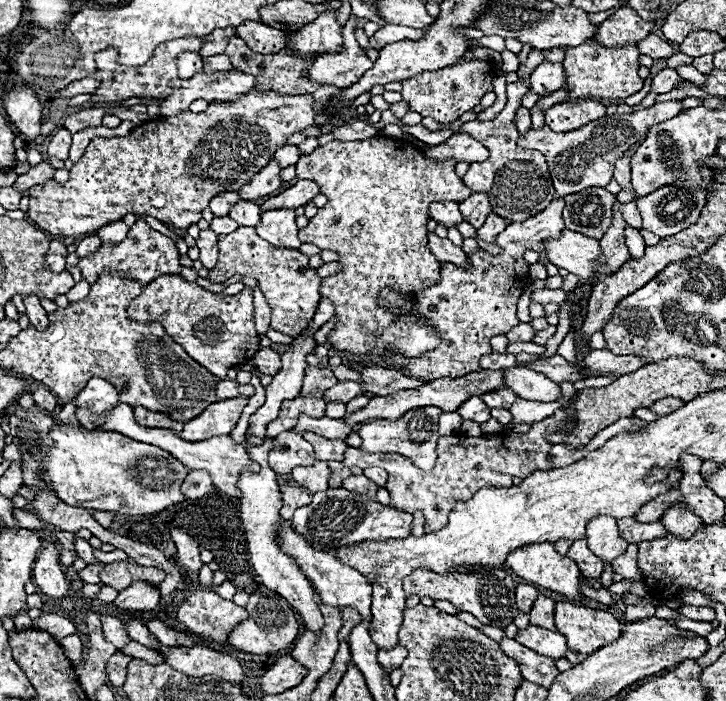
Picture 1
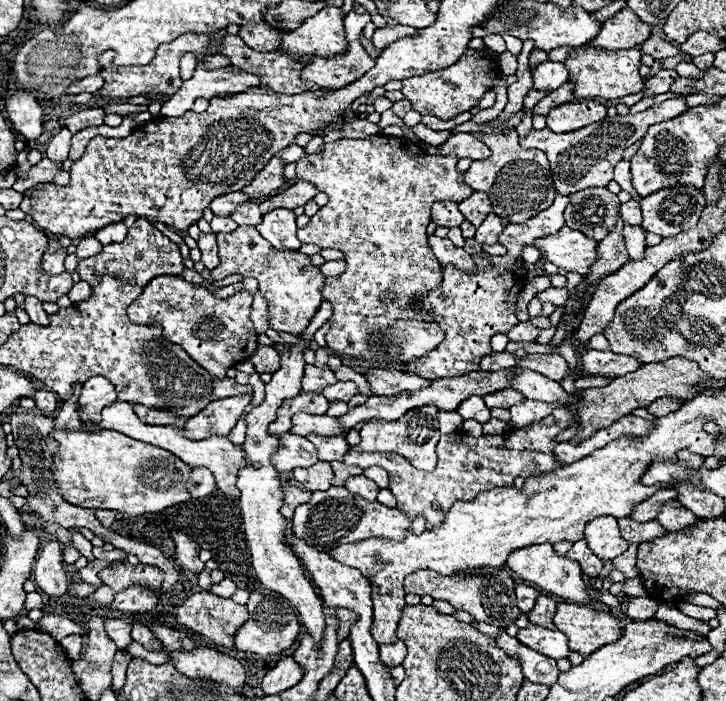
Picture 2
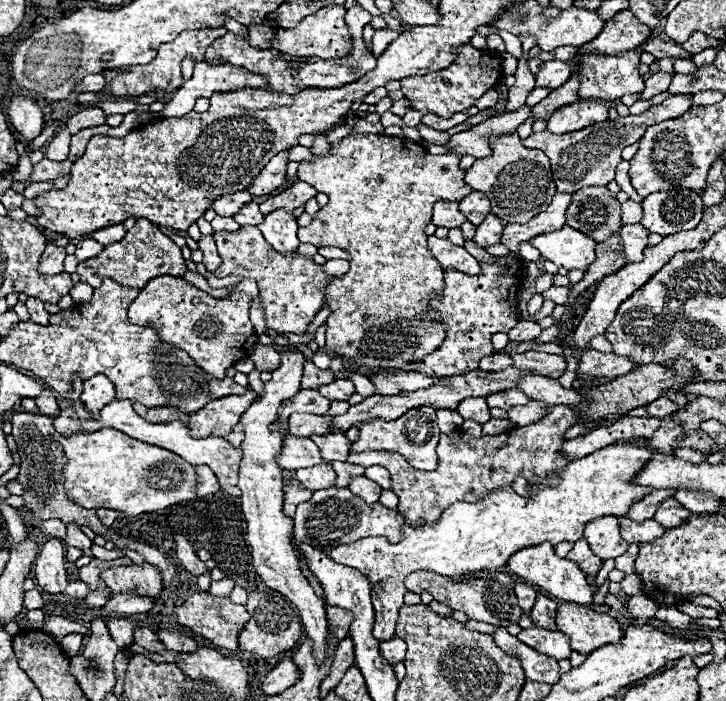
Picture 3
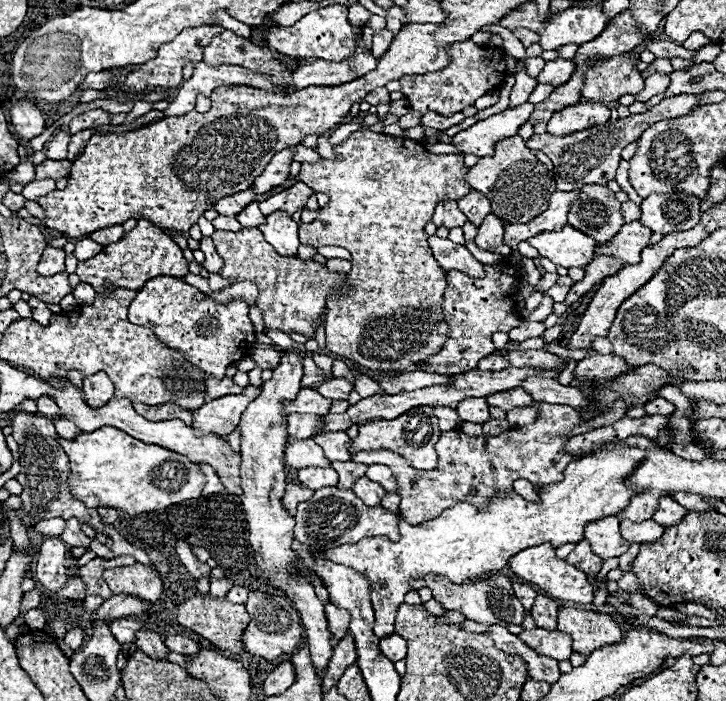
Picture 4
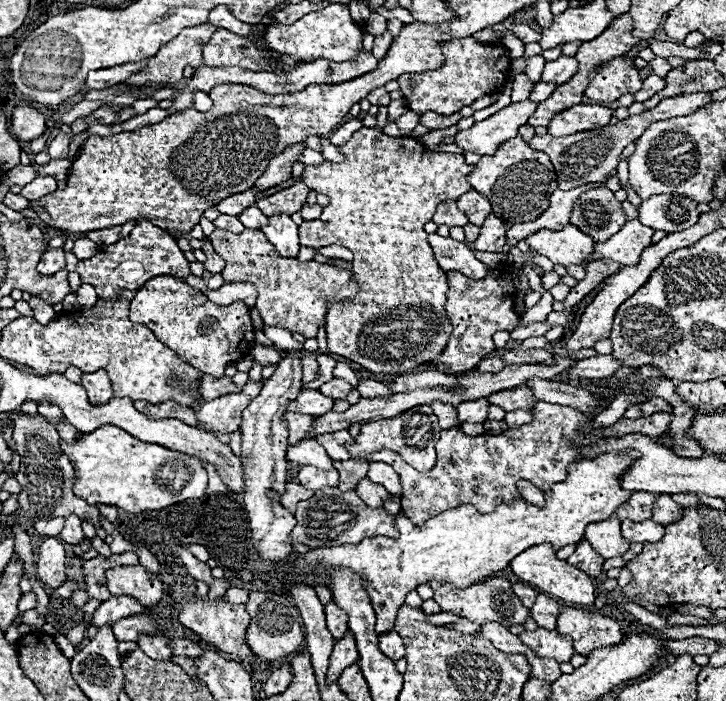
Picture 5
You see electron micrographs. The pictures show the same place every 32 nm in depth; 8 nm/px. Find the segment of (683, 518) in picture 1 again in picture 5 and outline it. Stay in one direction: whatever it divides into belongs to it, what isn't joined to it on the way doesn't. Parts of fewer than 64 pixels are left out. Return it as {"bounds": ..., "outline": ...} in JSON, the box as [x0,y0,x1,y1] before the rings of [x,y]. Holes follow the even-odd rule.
{"bounds":[652,494,682,526],"outline":[[[660,494],[656,498],[654,508],[652,508],[652,520],[666,526],[666,524],[680,520],[680,514],[682,514],[682,508],[676,502],[672,502],[672,498],[668,494]]]}

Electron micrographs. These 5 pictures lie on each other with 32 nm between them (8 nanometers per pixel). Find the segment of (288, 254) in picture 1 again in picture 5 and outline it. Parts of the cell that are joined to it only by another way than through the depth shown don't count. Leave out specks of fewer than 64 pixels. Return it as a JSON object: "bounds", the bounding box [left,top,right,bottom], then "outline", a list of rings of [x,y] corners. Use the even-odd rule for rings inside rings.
{"bounds":[210,228,360,338],"outline":[[[216,228],[210,234],[210,242],[214,246],[214,252],[220,254],[226,260],[226,268],[222,270],[222,276],[226,282],[250,282],[258,290],[256,310],[262,316],[262,322],[266,326],[282,326],[292,332],[300,332],[306,338],[316,338],[318,330],[326,324],[326,314],[332,302],[346,302],[352,298],[352,294],[360,292],[360,286],[356,278],[352,276],[352,270],[336,268],[330,264],[318,264],[318,262],[300,262],[296,258],[282,258],[276,248],[266,240],[262,230],[244,230],[242,234],[232,234],[226,230]]]}

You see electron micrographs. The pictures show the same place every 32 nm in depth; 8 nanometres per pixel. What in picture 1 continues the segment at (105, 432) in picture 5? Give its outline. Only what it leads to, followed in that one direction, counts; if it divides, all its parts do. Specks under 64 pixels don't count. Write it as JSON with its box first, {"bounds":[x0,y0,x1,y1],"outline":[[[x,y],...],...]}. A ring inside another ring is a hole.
{"bounds":[44,426,190,516],"outline":[[[54,426],[50,436],[54,438],[54,448],[44,460],[44,470],[58,498],[66,504],[140,516],[156,514],[186,500],[182,482],[190,470],[172,454],[152,444],[136,442],[120,432],[82,430],[72,426]]]}

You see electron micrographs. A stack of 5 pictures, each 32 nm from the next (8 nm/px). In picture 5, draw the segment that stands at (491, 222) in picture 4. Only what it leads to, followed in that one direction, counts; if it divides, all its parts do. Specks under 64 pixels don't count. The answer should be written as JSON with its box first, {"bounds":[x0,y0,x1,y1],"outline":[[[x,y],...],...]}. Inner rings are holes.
{"bounds":[474,214,506,252],"outline":[[[490,214],[486,218],[486,222],[482,224],[480,236],[474,242],[476,250],[480,252],[502,252],[502,248],[506,246],[506,226],[500,218],[496,218],[494,214]]]}

